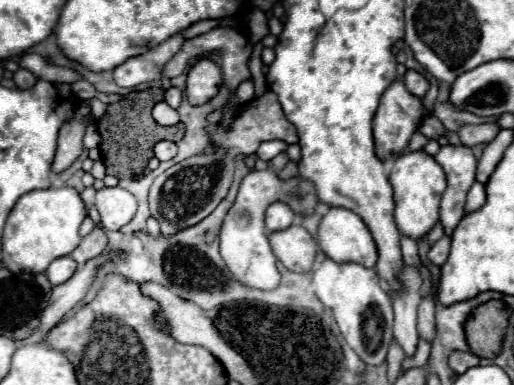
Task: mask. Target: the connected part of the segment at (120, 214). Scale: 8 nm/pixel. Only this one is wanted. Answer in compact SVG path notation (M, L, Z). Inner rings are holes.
M104 187L104 189L100 189L96 193L96 203L94 205L100 211L100 217L102 217L100 223L102 223L104 229L114 229L116 231L116 229L124 227L136 215L136 199L130 191L126 191L122 187Z

